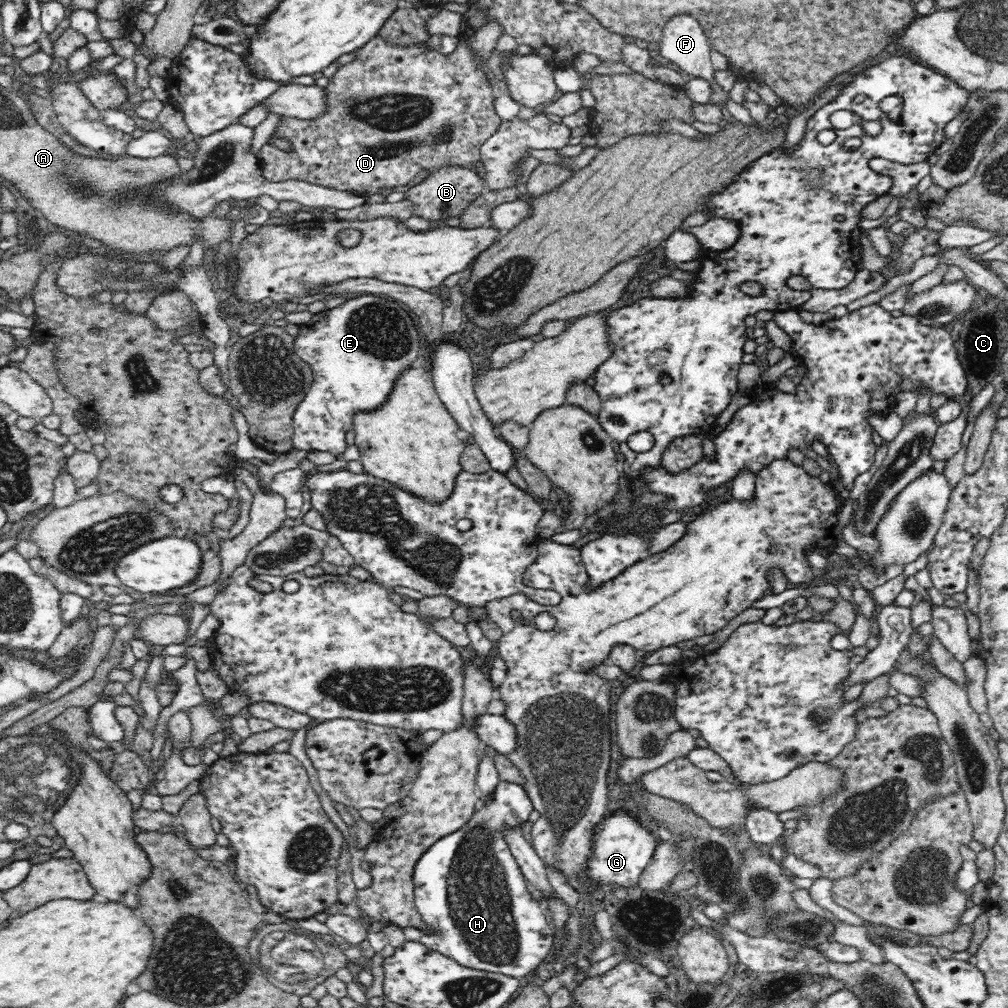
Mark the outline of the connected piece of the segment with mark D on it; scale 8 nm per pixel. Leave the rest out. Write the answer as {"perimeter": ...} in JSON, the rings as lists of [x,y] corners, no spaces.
{"perimeter":[[[376,36],[357,50],[352,62],[341,65],[324,89],[327,109],[322,116],[312,120],[286,117],[278,126],[276,131],[292,143],[292,152],[282,151],[268,142],[260,148],[257,157],[268,183],[302,180],[322,188],[352,192],[366,199],[412,183],[414,176],[426,168],[470,167],[481,160],[480,147],[501,123],[498,114],[493,112],[492,85],[486,75],[478,71],[465,38],[461,38],[456,50],[446,56],[426,44],[387,45],[384,39]]]}

